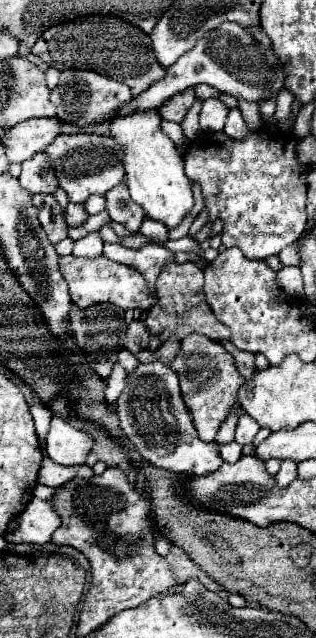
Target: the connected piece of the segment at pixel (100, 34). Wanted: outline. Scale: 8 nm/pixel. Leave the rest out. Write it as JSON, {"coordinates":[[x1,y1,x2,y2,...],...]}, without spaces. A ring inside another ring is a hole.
{"coordinates":[[86,16,80,22,64,22,48,28,38,42,30,48,30,54,56,70,94,70,108,78,122,80,138,96,166,72,152,54,150,36,136,26,114,16]]}

